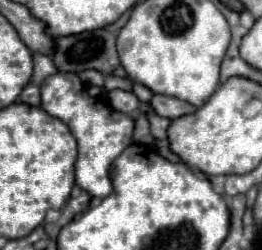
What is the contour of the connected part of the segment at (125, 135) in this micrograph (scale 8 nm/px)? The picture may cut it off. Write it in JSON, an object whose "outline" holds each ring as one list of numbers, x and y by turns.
{"outline":[[55,73,45,79,41,85,41,109,49,115,61,119,69,125,71,133,77,139,79,157,75,163,75,183,83,191,87,191,93,197,107,197,111,193,111,181,109,181,109,167,117,155,131,143,133,135,133,121,123,115,121,111,113,111,109,105,101,101,93,101,87,93,85,83,79,79,79,91,75,87,77,81,73,81,79,75,73,73]]}

